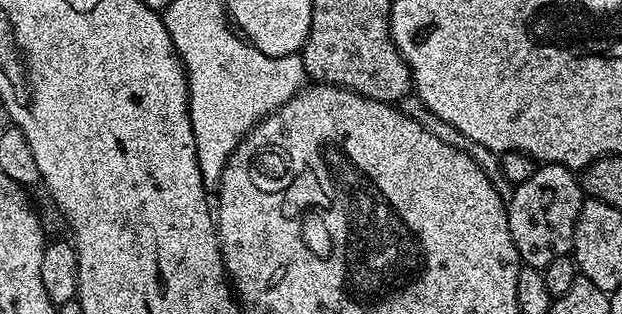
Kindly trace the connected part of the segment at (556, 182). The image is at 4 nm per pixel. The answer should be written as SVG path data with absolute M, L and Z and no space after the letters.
M542 164L522 185L518 184L514 188L513 198L507 202L509 230L517 248L517 254L521 256L524 264L543 271L552 261L566 256L572 250L575 223L579 219L582 200L583 194L578 174L562 165Z

